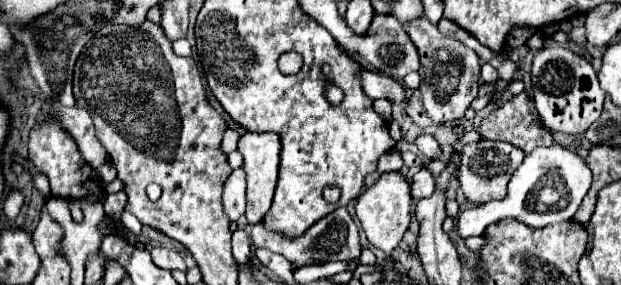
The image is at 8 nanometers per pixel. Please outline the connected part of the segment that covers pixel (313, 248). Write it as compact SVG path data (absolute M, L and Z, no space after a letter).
M344 206L336 208L334 212L330 212L328 216L320 218L312 228L308 228L300 238L294 240L286 240L284 236L278 236L276 232L270 232L266 228L262 228L262 224L256 224L250 232L250 240L254 246L258 248L268 248L276 254L282 254L284 258L288 258L292 264L310 264L310 262L326 262L326 260L350 260L350 258L358 258L360 256L360 242L358 242L358 226L352 220L352 216L348 214L348 210Z

